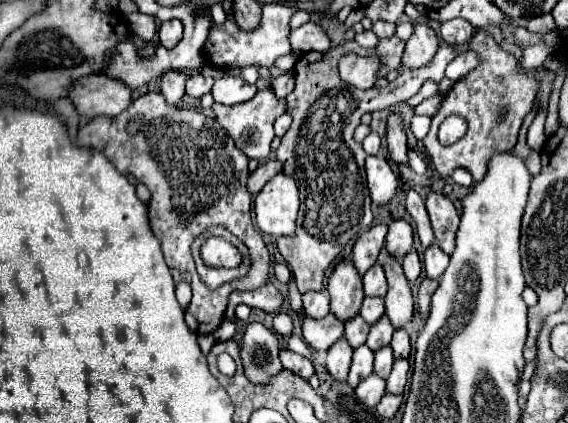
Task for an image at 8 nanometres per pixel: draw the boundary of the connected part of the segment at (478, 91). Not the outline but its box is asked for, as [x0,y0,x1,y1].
[422,29,540,181]

